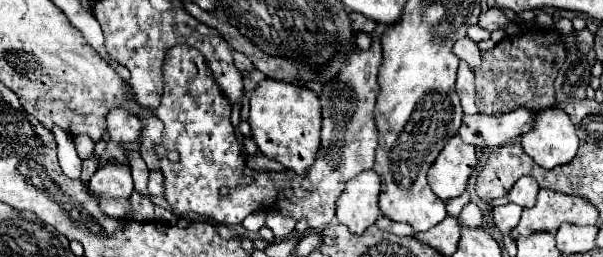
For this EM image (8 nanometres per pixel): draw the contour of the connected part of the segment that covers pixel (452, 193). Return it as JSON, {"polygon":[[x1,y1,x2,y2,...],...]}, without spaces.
{"polygon":[[459,135,451,137,435,163,429,169,429,185,437,193,439,199,451,199,459,197,469,181,469,175,473,173,477,165,475,147,463,143]]}

